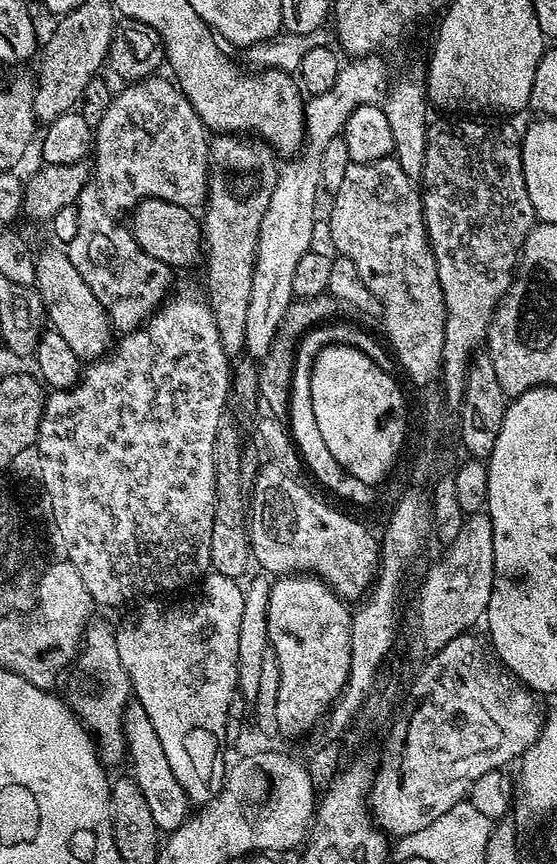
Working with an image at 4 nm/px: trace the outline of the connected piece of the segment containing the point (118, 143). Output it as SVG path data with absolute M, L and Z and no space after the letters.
M153 74L145 79L137 80L124 86L124 89L122 89L121 92L109 102L108 109L101 114L100 125L97 123L94 128L94 156L96 152L96 168L94 164L94 167L90 172L90 179L88 183L84 185L84 189L80 192L78 201L80 210L80 213L78 214L78 234L74 234L74 238L66 246L70 262L74 264L74 268L78 270L82 278L85 279L87 286L93 291L94 298L98 300L107 312L113 329L120 334L136 331L137 328L141 327L141 325L147 321L148 317L151 316L153 312L157 311L157 309L163 305L165 300L169 299L170 293L173 291L171 288L174 272L167 264L163 264L161 260L152 260L146 253L144 253L138 246L136 239L132 237L129 225L127 223L119 224L116 220L123 218L124 211L126 211L126 216L126 213L129 210L135 209L136 205L145 198L170 200L189 210L196 210L196 207L199 209L208 198L208 153L210 151L209 129L206 127L205 121L201 120L199 114L194 110L191 99L185 96L171 79L169 79L170 81L163 80L162 77L163 75Z

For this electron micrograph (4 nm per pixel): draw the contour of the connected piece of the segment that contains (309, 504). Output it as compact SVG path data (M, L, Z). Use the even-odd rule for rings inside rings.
M277 464L265 465L257 471L250 488L248 540L252 544L252 560L273 577L311 574L324 581L341 600L363 601L380 567L377 537L372 537L371 530L354 517L307 492L297 477L288 476Z

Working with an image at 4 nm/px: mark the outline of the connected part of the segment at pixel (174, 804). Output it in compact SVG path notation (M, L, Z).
M130 702L124 707L124 745L127 759L132 759L130 775L138 782L142 794L146 794L146 802L150 802L150 815L154 817L157 829L164 834L176 831L190 816L190 801L178 778L174 778L174 770L170 770L166 750L162 750L158 730L154 730L154 722L150 722L150 714L146 714L139 702Z

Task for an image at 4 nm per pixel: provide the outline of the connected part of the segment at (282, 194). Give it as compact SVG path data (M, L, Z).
M304 164L304 168L296 168L296 172L288 176L288 188L277 187L275 194L270 198L270 206L262 218L256 243L256 265L252 275L250 308L246 310L244 342L249 357L263 358L267 355L279 323L282 322L282 314L286 314L288 305L294 299L294 266L298 266L298 258L302 258L302 254L306 254L313 247L316 194L320 187L316 182L316 172L312 172L312 164Z

